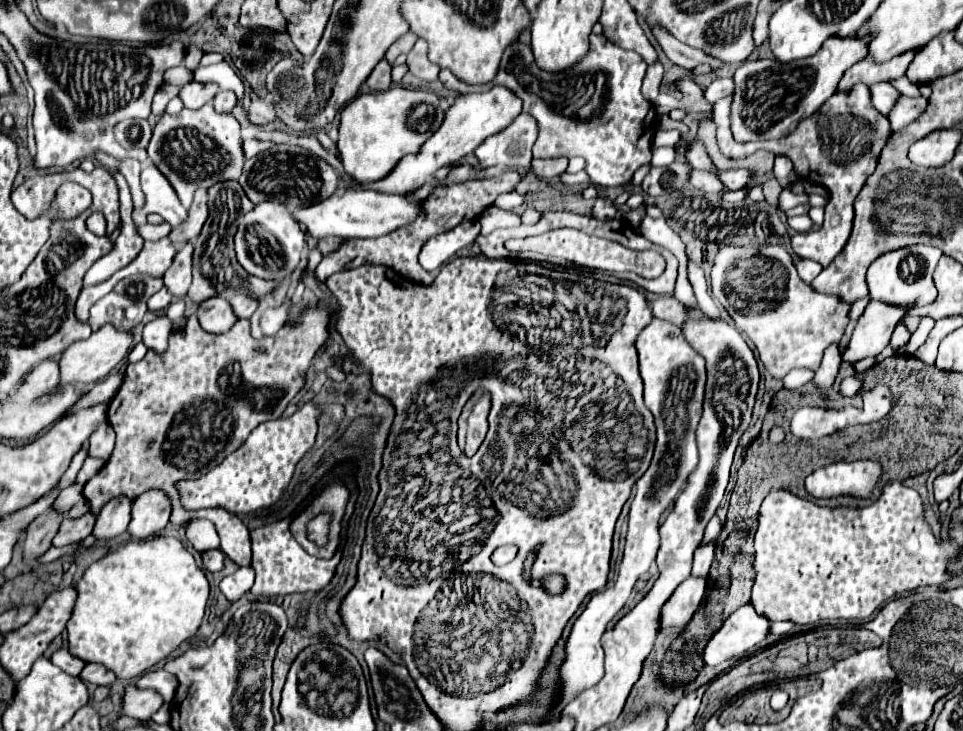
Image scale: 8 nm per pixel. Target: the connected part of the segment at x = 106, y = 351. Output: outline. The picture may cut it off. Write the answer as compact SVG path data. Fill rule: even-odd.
M104 326L98 332L92 332L88 340L74 342L60 358L60 382L62 386L66 384L94 384L100 378L106 378L116 364L124 358L124 354L132 346L132 336L130 332L120 332L114 326Z

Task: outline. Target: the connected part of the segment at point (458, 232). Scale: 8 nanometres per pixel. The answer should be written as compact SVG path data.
M466 220L444 234L432 236L420 250L420 264L428 272L438 270L456 252L460 252L462 248L468 248L478 234L480 234L480 222Z

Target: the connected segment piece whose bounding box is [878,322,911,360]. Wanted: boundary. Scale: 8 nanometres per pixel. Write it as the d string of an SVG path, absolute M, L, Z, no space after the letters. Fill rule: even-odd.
M898 322L898 326L896 326L896 330L894 330L891 338L890 344L886 346L886 350L878 356L878 360L884 360L884 358L888 358L888 356L894 356L896 354L896 350L900 348L900 346L904 346L906 342L908 342L911 333L908 332L908 328L902 324L902 322Z

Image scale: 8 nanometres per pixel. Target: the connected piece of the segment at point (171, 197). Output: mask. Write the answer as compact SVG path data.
M152 162L144 164L140 180L142 180L142 190L146 194L146 204L144 204L142 210L132 212L132 220L134 220L136 226L146 224L148 212L160 214L172 228L178 228L180 222L186 222L188 212L178 202L178 196L176 196L174 188L170 186L168 178L162 172L158 172L152 166Z

